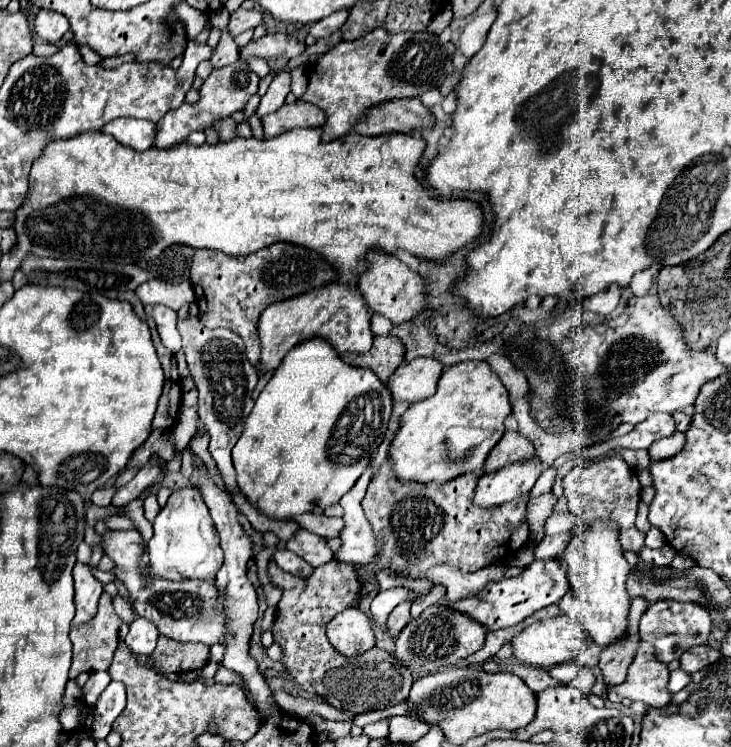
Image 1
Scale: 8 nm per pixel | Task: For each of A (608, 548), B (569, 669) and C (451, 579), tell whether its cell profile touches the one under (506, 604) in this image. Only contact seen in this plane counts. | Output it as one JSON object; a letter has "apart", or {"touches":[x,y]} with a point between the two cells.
{"A":{"touches":[565,570]},"B":"apart","C":{"touches":[476,593]}}

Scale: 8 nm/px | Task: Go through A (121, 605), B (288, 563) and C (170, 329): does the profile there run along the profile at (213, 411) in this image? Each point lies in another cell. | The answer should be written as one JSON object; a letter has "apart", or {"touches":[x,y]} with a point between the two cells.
{"A":"apart","B":"apart","C":{"touches":[179,333]}}

